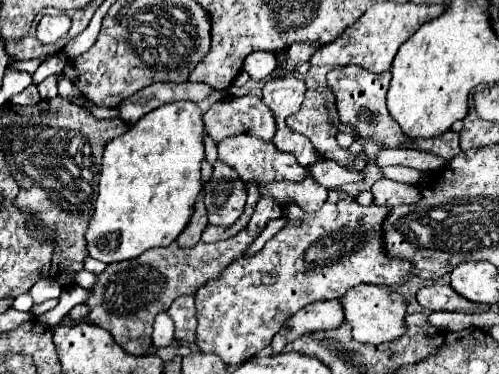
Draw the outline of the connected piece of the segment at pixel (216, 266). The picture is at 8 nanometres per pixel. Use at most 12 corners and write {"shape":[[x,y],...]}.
{"shape":[[260,198],[216,244],[152,248],[108,264],[86,304],[126,352],[152,344],[154,316],[216,278],[280,216]]}

